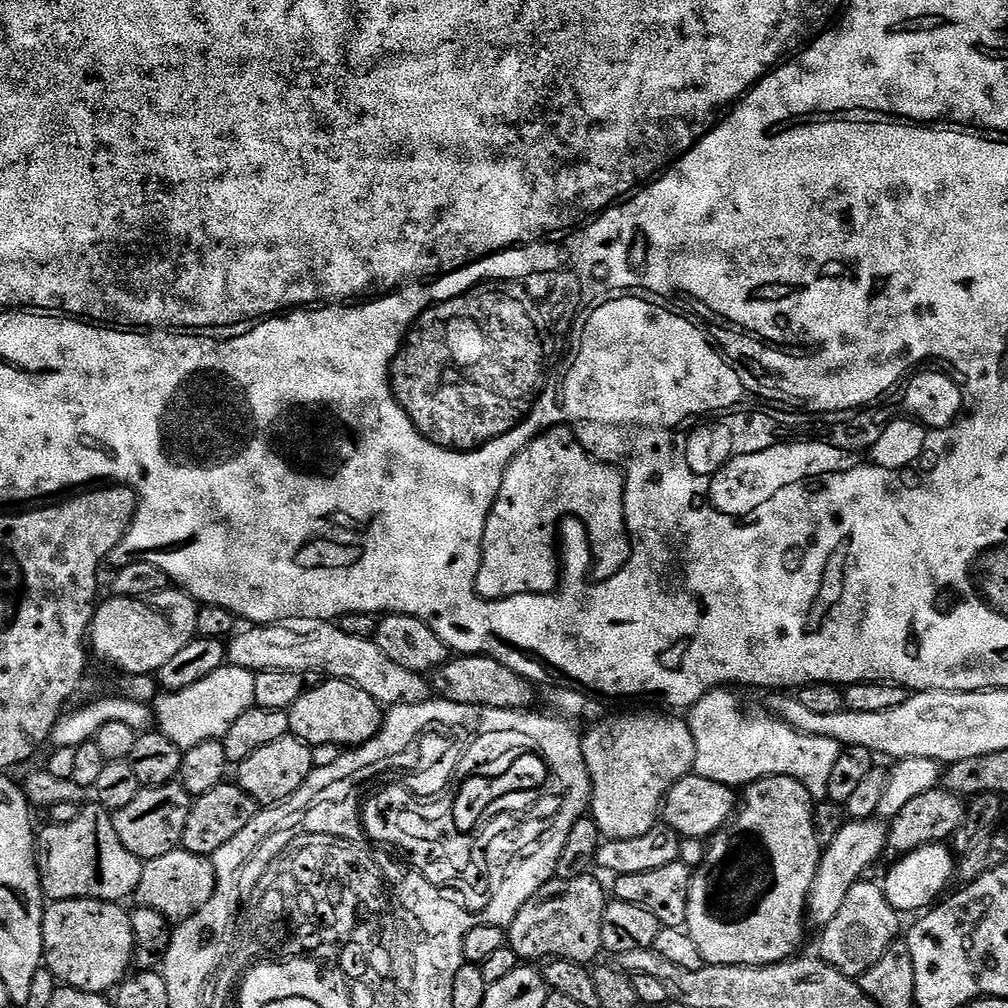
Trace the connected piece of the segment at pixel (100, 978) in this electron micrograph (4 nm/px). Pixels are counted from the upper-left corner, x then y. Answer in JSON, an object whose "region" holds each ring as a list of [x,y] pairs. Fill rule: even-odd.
{"region":[[[54,900],[45,907],[44,964],[61,985],[108,994],[129,975],[134,938],[128,912],[120,908],[110,900]]]}

